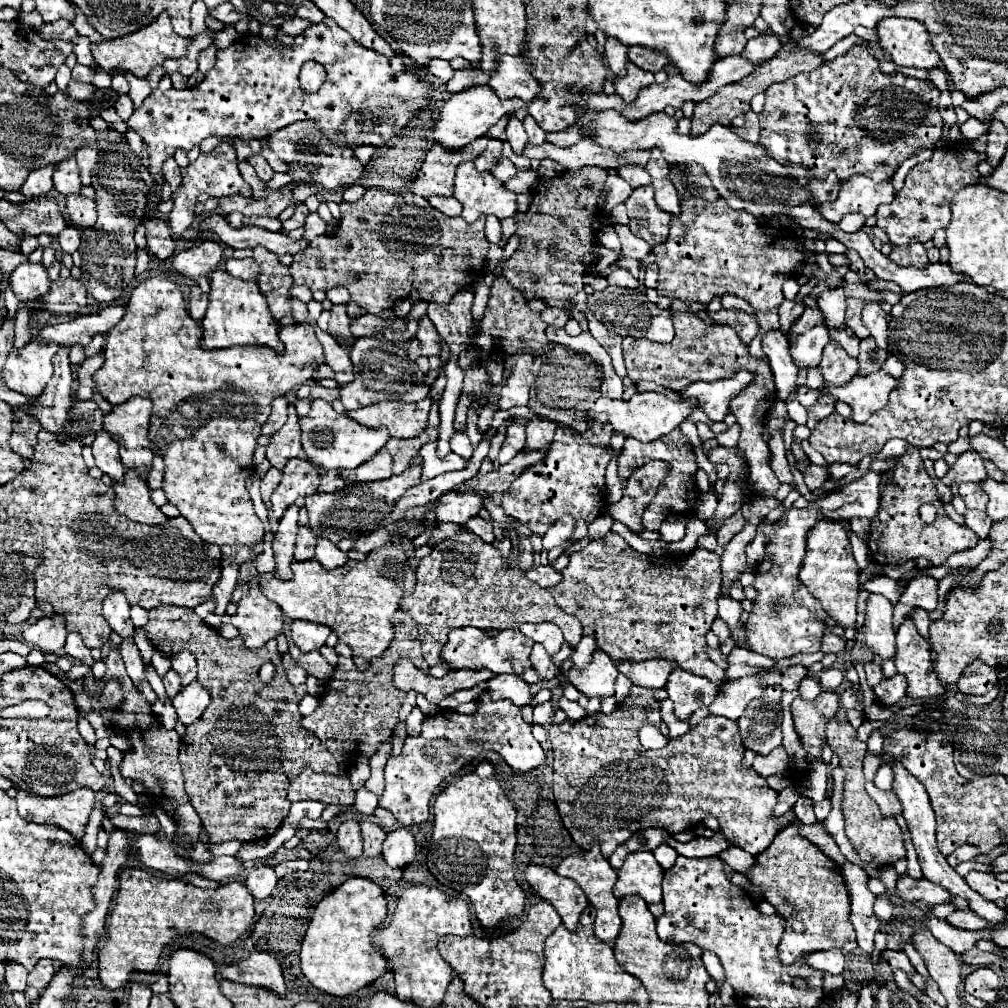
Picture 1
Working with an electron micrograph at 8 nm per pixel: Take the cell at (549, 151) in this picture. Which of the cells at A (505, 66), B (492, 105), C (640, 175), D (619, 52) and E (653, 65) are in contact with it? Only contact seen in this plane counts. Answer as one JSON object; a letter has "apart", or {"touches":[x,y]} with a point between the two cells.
{"A":"apart","B":"apart","C":{"touches":[632,164]},"D":"apart","E":"apart"}

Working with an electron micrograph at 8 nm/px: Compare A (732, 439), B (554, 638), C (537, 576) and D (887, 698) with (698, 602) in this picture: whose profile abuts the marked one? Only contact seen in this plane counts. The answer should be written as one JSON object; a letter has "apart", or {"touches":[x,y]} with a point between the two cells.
{"A":"apart","B":"apart","C":{"touches":[557,583]},"D":"apart"}

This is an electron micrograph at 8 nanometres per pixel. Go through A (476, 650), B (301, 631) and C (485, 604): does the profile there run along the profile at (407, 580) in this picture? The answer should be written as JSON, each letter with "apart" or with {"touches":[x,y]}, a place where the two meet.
{"A":"apart","B":{"touches":[314,623]},"C":{"touches":[412,590]}}

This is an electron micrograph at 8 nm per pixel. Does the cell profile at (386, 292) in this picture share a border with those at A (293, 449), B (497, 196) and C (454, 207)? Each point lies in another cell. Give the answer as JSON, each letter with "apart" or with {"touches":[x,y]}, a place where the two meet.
{"A":"apart","B":{"touches":[473,221]},"C":{"touches":[441,211]}}

